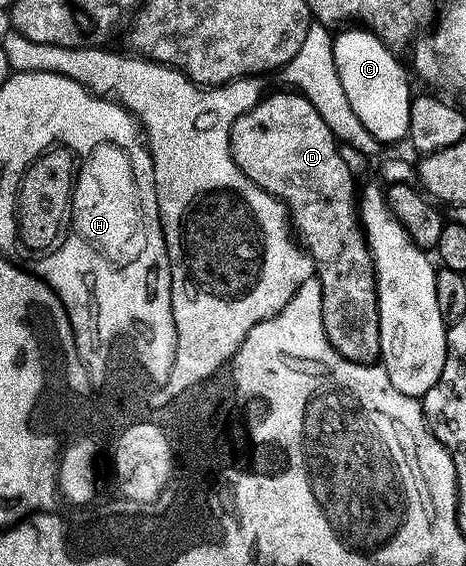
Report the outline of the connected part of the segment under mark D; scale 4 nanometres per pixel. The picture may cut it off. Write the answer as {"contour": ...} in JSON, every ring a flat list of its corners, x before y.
{"contour":[[284,90,280,96,271,96,254,105,251,111,238,117,230,125,231,130,231,159,237,162,237,166,256,184,261,190,265,190,271,196,276,196,282,204,287,205,287,211,291,217,294,231,297,233,297,240,300,245,315,259,315,276,323,287,323,321,325,322,325,334,329,342,337,350,339,356,343,356,354,364,378,365,381,360,381,322,379,321,379,283,375,277,375,260,371,257,371,247,367,244,367,233,363,231,361,217,356,208,357,188,355,192,355,176,347,165,345,157,339,153,341,144,330,132,329,126,325,124,324,118,314,109,314,106,302,94,292,94]]}

